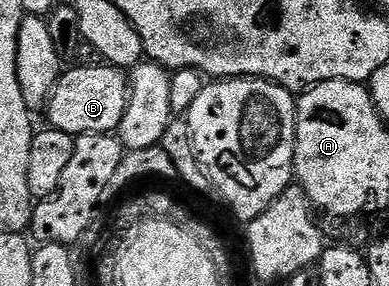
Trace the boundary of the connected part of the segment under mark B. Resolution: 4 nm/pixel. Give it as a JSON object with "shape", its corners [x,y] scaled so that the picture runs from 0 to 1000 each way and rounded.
{"shape":[[[272,220],[260,227],[195,224],[154,266],[121,350],[116,399],[129,448],[154,451],[206,479],[213,465],[296,465],[321,402],[332,336],[332,269],[319,245]]]}

